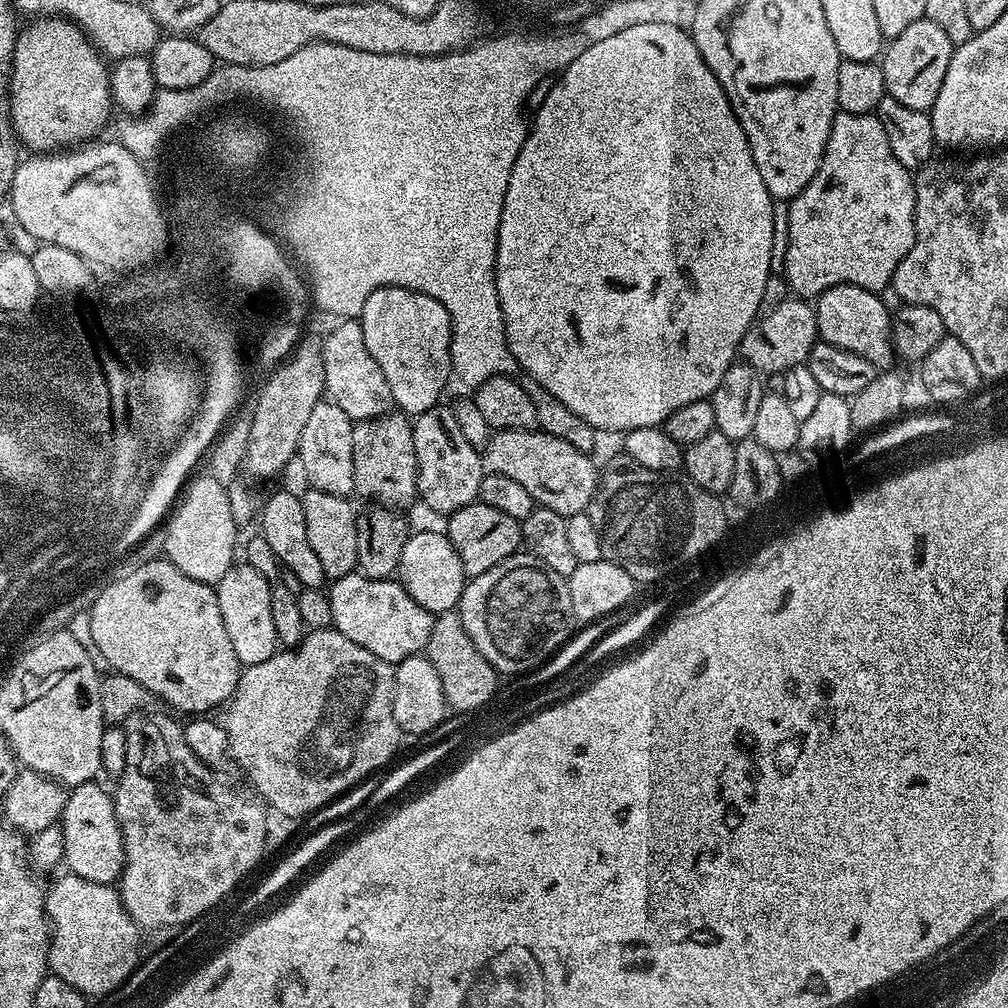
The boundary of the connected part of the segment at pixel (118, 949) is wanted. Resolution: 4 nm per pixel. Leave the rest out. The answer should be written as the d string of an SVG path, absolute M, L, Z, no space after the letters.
M63 875L47 885L44 897L44 914L50 925L48 967L51 975L60 976L62 982L68 982L86 998L111 997L141 963L141 929L130 918L113 885Z

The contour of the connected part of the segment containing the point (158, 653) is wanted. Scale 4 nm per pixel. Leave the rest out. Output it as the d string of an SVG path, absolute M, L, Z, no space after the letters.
M166 558L160 560L148 560L141 568L136 568L133 572L128 572L125 576L117 578L113 584L108 584L99 589L97 601L94 602L90 611L90 629L94 636L95 645L99 647L103 656L106 657L112 672L121 672L123 676L134 678L146 690L152 692L153 697L165 700L172 708L177 708L180 712L192 712L188 714L208 714L211 708L223 705L232 699L232 693L236 691L236 685L240 683L242 665L240 659L234 654L234 646L230 646L230 634L226 634L226 626L222 622L222 610L218 610L218 598L213 585L203 584L186 574L182 570L175 568Z

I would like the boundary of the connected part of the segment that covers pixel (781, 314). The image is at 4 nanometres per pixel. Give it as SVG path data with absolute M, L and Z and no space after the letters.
M791 299L774 305L769 312L767 309L749 331L746 339L740 343L739 355L746 358L747 363L761 374L783 373L795 364L805 363L810 350L818 342L815 307L807 299Z

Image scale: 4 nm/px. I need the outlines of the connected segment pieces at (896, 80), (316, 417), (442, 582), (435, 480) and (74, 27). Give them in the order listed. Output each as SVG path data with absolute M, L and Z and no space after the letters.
M923 19L906 26L902 34L891 37L882 52L885 93L902 106L910 106L910 110L928 112L938 98L938 90L942 90L942 78L946 78L953 51L950 38L936 23Z
M329 400L316 403L302 432L297 452L298 462L311 487L326 494L351 497L355 493L353 464L354 422L337 404Z
M413 531L406 546L402 546L398 582L426 611L433 614L453 611L459 605L466 583L462 558L458 558L458 550L454 550L443 531Z
M437 406L415 417L412 433L416 455L416 491L422 504L424 500L430 511L451 514L467 504L477 503L486 464L477 448L462 438L458 418L451 407Z
M42 16L28 22L19 29L12 59L12 81L8 87L8 111L12 114L12 125L17 141L32 147L36 154L48 154L61 146L76 146L81 142L92 142L108 124L114 111L112 78L109 65L95 44L79 24L58 16Z

